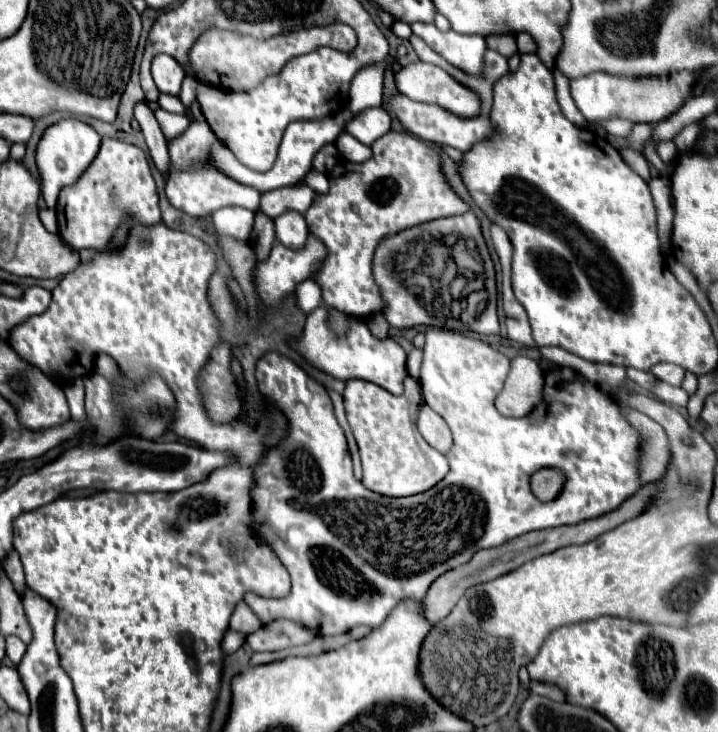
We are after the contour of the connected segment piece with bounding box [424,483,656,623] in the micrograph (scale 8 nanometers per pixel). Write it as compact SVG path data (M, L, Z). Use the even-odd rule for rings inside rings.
M648 483L644 485L642 489L638 489L636 495L628 497L628 501L624 501L618 509L614 509L612 513L606 513L602 517L596 517L592 521L582 521L578 525L566 525L566 527L554 527L554 529L542 529L542 531L532 531L532 533L526 533L526 535L520 535L504 545L498 545L498 547L492 547L492 549L482 549L480 553L474 553L472 561L468 561L468 565L460 565L456 569L450 569L448 573L440 575L432 587L428 589L428 595L424 597L424 615L432 621L432 623L438 623L442 621L444 617L448 617L448 613L454 609L454 605L460 601L460 597L464 595L464 591L472 585L478 585L478 583L486 583L486 581L492 581L504 573L510 573L514 571L518 565L526 563L526 561L532 561L540 555L546 555L546 553L552 553L560 547L568 547L568 545L580 545L580 543L588 543L592 539L596 539L598 535L614 529L616 525L620 525L622 521L628 521L636 515L640 515L640 509L644 505L644 501L656 491L656 485Z

